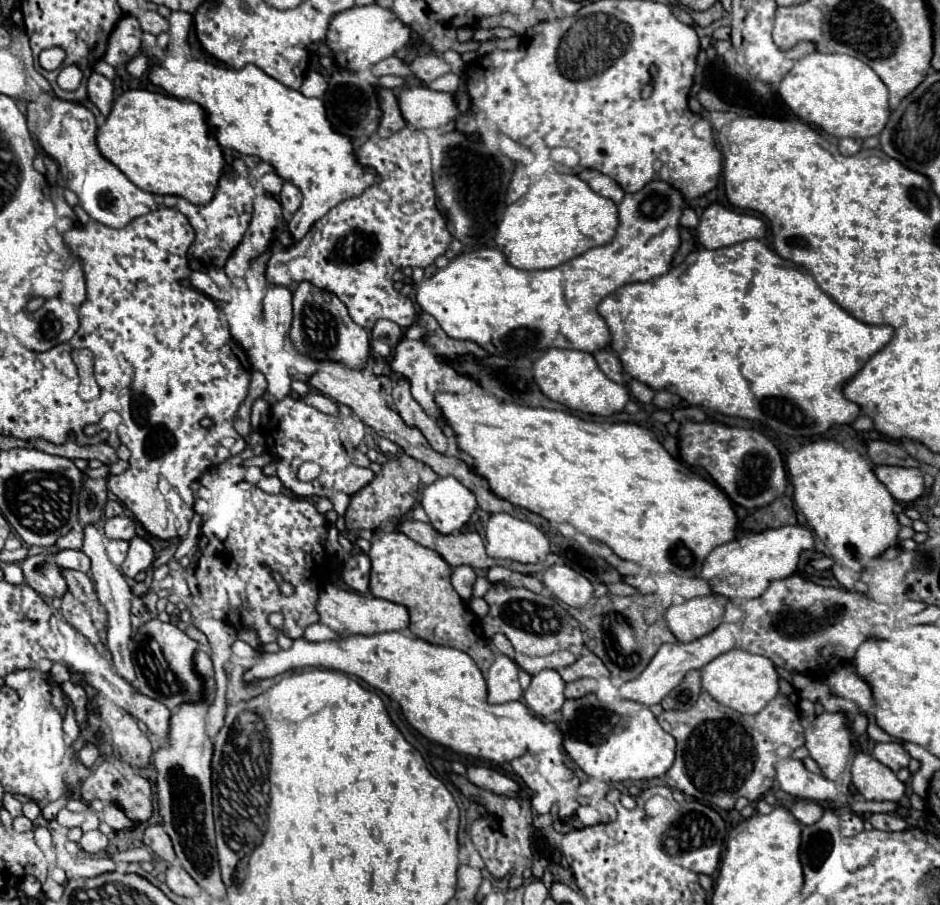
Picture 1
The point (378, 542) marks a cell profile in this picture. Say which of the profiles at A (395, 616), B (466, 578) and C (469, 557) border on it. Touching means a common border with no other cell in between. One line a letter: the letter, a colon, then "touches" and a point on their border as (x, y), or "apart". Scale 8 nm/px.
A: touches (393, 602)
B: touches (454, 588)
C: touches (423, 546)

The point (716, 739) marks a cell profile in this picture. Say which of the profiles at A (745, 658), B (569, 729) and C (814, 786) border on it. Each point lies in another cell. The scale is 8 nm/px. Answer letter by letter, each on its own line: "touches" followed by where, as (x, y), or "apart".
A: touches (736, 710)
B: touches (675, 746)
C: touches (776, 770)

